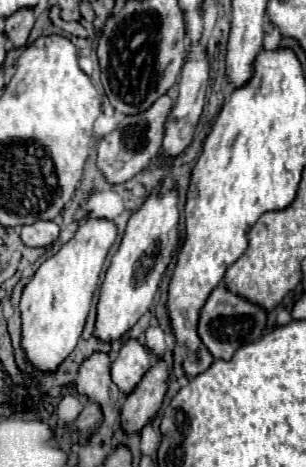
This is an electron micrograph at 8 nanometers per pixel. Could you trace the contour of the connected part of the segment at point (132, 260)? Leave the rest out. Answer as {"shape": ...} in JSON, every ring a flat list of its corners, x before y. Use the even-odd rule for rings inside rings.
{"shape":[[155,189,149,199,131,215,125,235,117,253,111,259,111,265,105,273,99,303,97,303,97,321,93,335,99,341,119,341,137,321,147,313,153,303,153,295,159,287,161,275,165,273,175,249,179,243,179,209,177,209,177,191,159,195]]}

